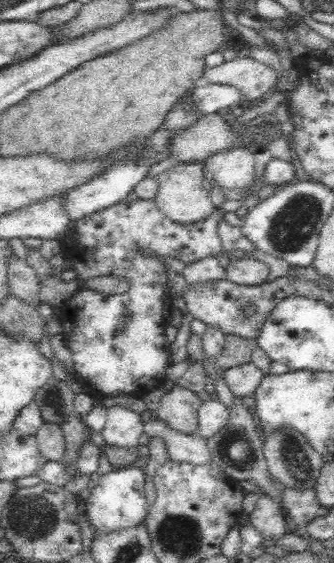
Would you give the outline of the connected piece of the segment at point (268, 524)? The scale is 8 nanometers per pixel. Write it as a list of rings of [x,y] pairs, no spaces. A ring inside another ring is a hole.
[[[259,492],[259,498],[250,513],[250,523],[267,540],[278,539],[287,534],[286,518],[275,497]]]

